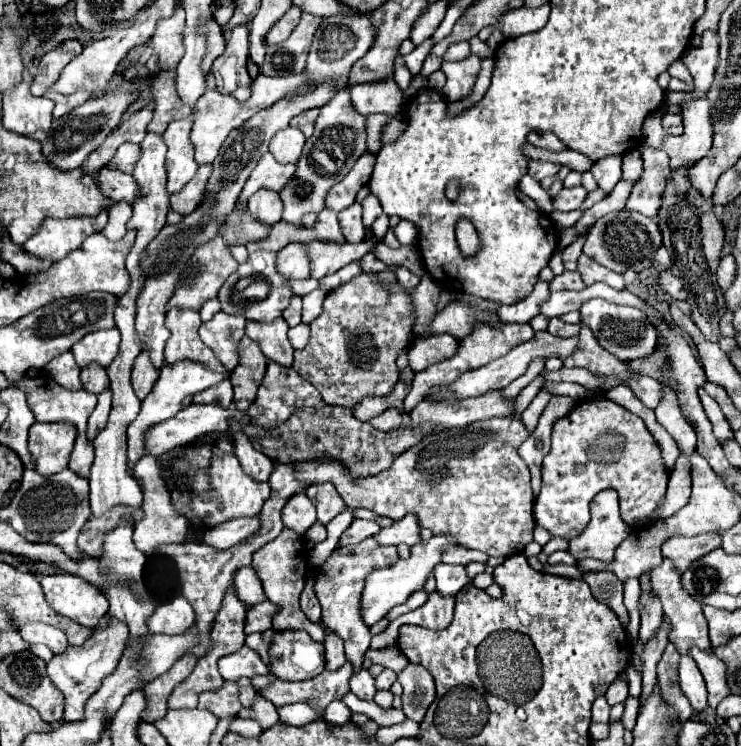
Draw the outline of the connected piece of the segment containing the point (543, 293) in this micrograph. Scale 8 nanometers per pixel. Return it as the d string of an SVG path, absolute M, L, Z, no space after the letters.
M538 282L536 288L534 288L534 292L532 292L528 298L524 298L522 302L512 304L512 306L506 306L506 304L500 306L498 316L500 316L502 322L526 324L526 322L530 322L534 316L540 314L540 304L542 304L542 300L548 298L548 294L550 294L550 292L548 292L548 286L542 284L542 282Z

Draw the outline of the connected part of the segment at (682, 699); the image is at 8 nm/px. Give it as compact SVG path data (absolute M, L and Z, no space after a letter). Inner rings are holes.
M668 644L658 662L658 686L662 690L662 698L680 712L680 722L682 722L690 718L692 706L688 704L688 698L680 692L680 684L676 680L678 660L680 660L680 654L676 652L676 646Z

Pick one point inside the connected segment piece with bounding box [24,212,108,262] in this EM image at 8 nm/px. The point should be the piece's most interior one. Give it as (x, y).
(56, 238)

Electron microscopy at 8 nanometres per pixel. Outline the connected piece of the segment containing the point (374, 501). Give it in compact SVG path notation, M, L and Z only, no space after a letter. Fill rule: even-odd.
M492 418L470 424L468 428L452 428L448 432L426 436L414 448L402 452L388 470L358 482L348 476L348 468L342 464L328 464L326 460L316 460L316 464L294 464L294 468L300 472L300 480L308 480L308 486L330 482L344 498L350 512L356 508L368 508L378 516L388 516L392 520L400 520L406 514L418 514L422 528L430 528L434 534L452 532L458 544L466 548L506 558L524 552L524 546L532 542L532 530L536 526L532 514L534 494L530 488L530 472L526 462L518 456L518 446L528 436L530 432L520 418Z

